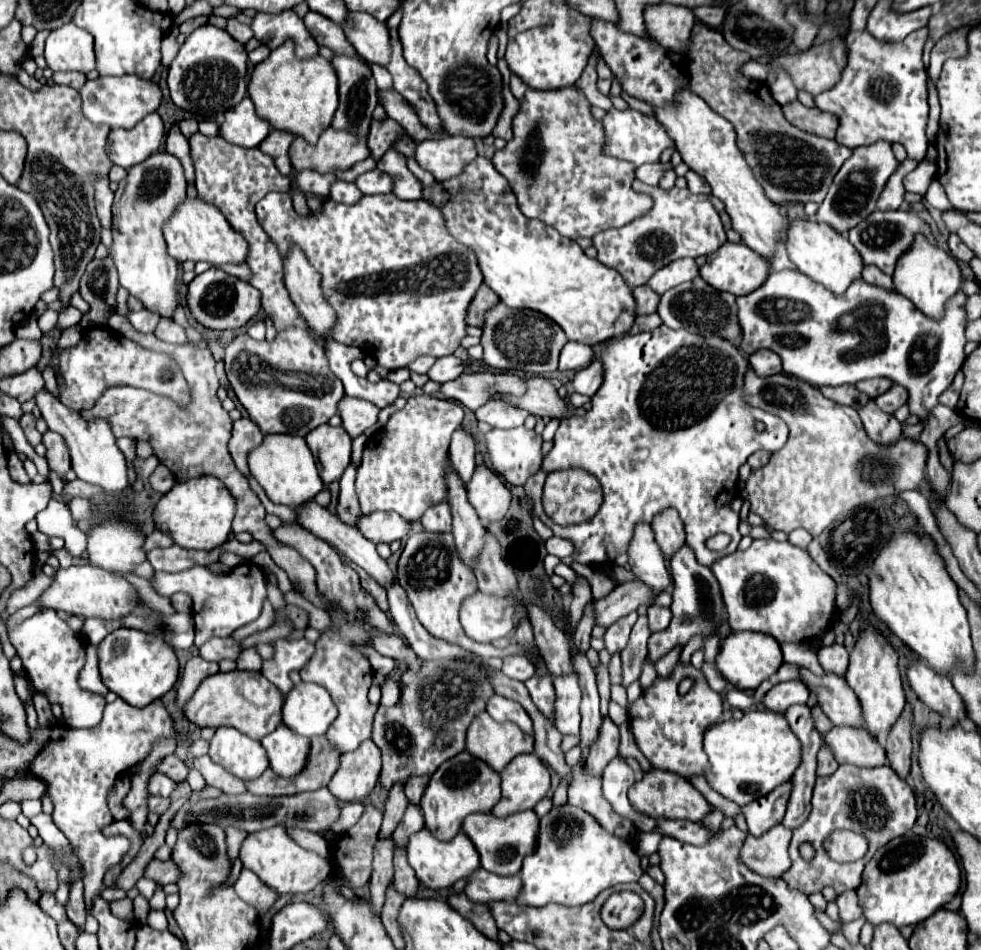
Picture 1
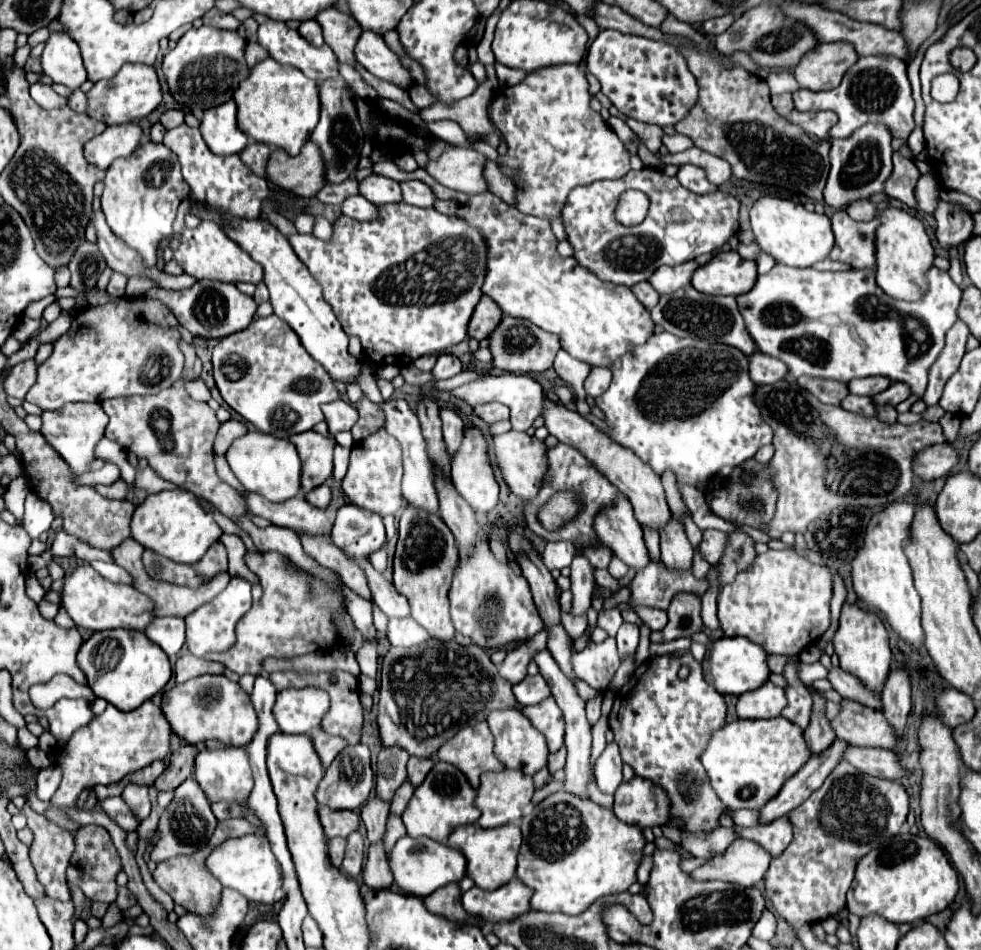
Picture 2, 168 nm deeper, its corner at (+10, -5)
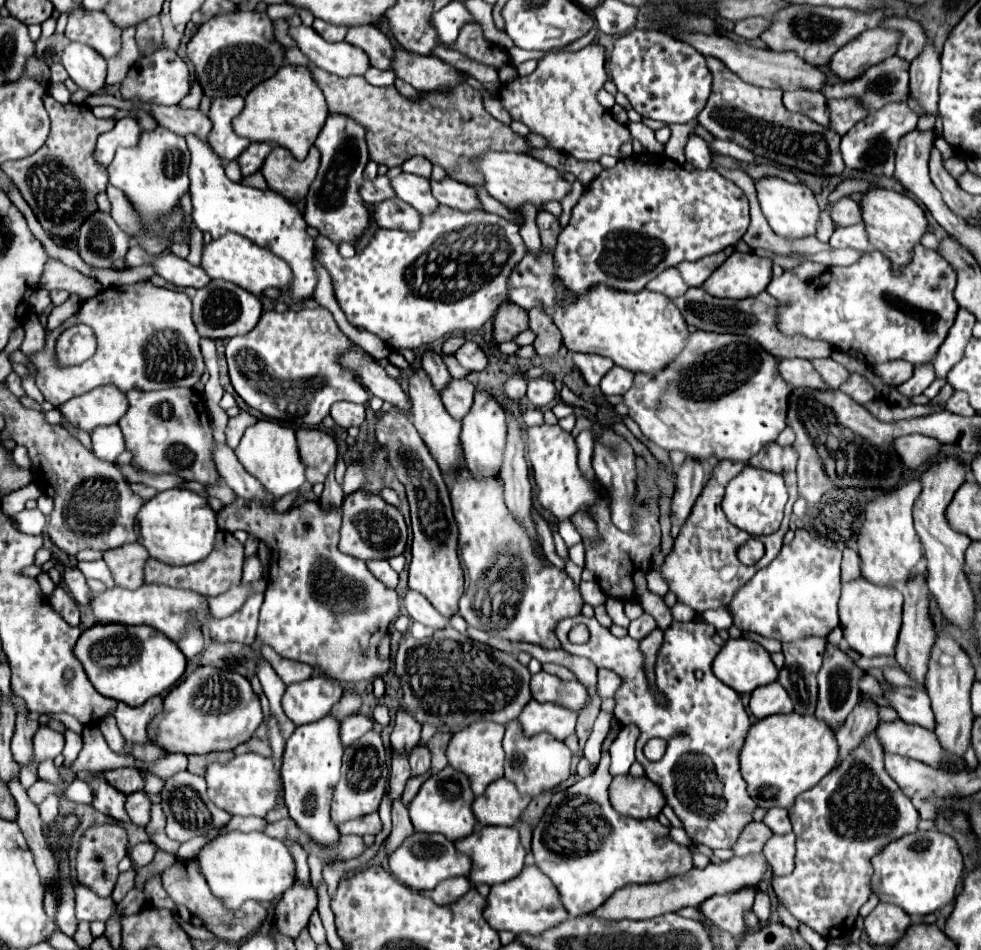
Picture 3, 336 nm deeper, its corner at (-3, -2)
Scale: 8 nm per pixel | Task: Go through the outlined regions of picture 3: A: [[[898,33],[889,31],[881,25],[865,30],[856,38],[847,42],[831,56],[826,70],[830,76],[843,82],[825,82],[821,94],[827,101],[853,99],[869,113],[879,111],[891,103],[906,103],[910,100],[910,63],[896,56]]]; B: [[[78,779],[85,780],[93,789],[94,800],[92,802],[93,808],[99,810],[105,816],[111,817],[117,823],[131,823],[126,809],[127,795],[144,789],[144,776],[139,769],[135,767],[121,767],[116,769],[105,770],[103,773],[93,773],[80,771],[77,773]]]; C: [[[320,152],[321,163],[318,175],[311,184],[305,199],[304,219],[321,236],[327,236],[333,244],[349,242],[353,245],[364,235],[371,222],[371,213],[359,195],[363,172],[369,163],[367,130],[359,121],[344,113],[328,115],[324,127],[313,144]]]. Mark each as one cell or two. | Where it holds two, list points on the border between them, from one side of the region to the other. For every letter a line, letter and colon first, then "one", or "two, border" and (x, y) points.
A: two, border (895, 55), (890, 55), (878, 63), (873, 63), (856, 77), (843, 81)
B: two, border (103, 773), (103, 777), (111, 785), (126, 795)
C: one

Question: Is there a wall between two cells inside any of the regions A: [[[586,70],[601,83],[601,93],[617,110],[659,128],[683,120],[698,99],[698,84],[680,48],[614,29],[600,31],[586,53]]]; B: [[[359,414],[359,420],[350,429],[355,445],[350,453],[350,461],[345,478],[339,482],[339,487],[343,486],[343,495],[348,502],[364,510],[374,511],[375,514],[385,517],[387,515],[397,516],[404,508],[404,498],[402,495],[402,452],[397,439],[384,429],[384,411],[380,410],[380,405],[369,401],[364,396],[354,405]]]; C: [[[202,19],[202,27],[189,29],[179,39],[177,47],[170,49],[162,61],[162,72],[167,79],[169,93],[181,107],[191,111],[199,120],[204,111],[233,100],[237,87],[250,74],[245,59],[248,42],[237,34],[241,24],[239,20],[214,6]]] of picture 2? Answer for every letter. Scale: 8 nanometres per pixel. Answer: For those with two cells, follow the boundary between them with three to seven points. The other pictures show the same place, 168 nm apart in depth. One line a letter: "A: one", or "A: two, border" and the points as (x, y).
A: one
B: two, border (383, 428), (377, 429), (356, 442)
C: two, border (203, 25), (220, 28), (237, 31)

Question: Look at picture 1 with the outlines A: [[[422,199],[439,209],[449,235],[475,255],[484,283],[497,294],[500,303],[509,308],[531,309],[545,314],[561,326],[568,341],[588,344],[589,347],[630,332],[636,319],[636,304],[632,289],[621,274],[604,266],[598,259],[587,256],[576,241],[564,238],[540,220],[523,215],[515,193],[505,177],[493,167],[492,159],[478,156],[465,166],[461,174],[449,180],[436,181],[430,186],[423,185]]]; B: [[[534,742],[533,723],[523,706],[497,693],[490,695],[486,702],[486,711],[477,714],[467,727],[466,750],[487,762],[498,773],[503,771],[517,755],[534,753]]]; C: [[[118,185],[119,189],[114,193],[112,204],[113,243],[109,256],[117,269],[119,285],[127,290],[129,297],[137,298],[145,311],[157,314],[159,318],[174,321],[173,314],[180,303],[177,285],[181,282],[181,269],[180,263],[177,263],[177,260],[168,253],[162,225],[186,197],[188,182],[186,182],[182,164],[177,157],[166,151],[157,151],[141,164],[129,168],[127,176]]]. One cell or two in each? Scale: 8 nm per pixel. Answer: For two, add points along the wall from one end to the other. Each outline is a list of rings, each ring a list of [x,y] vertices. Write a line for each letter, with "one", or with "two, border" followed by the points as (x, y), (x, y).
A: one
B: two, border (486, 710), (498, 722), (512, 721), (526, 733), (533, 735)
C: one

